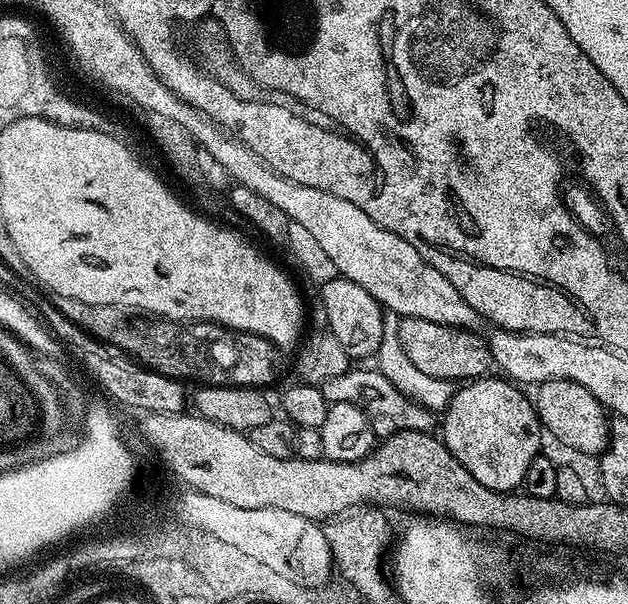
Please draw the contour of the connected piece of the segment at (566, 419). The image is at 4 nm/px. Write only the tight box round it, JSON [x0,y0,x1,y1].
[533,379,609,454]

